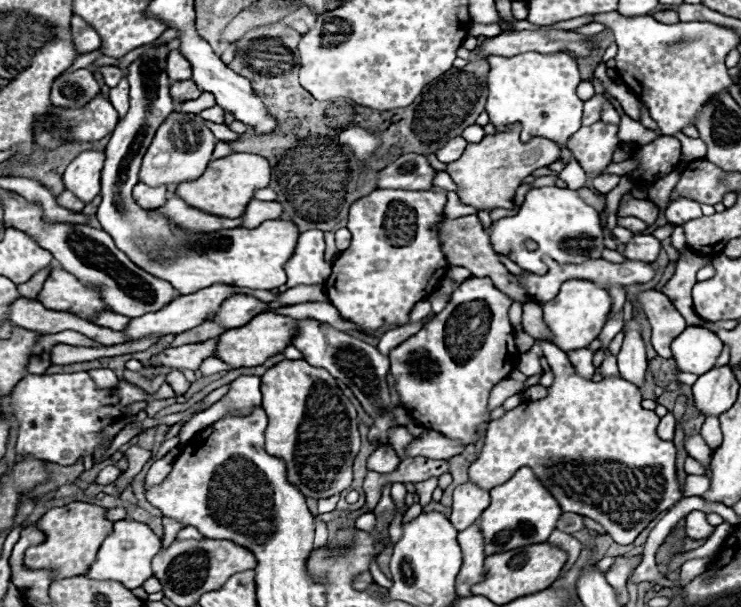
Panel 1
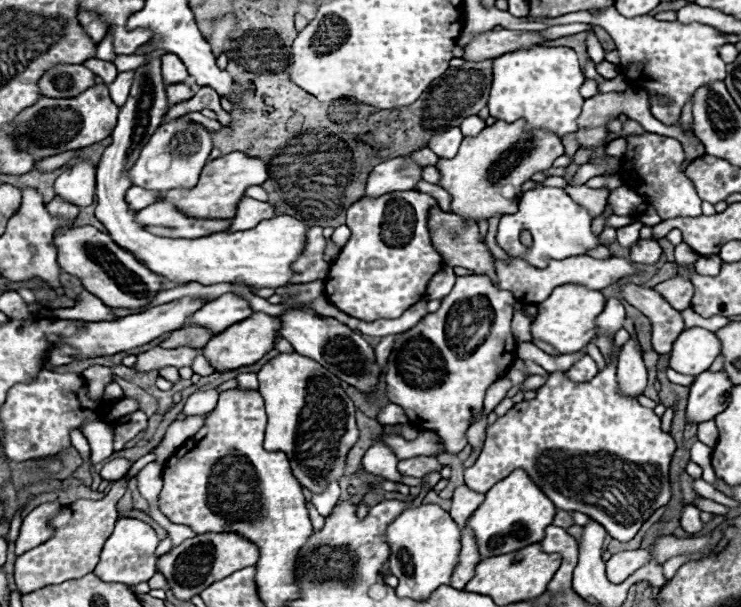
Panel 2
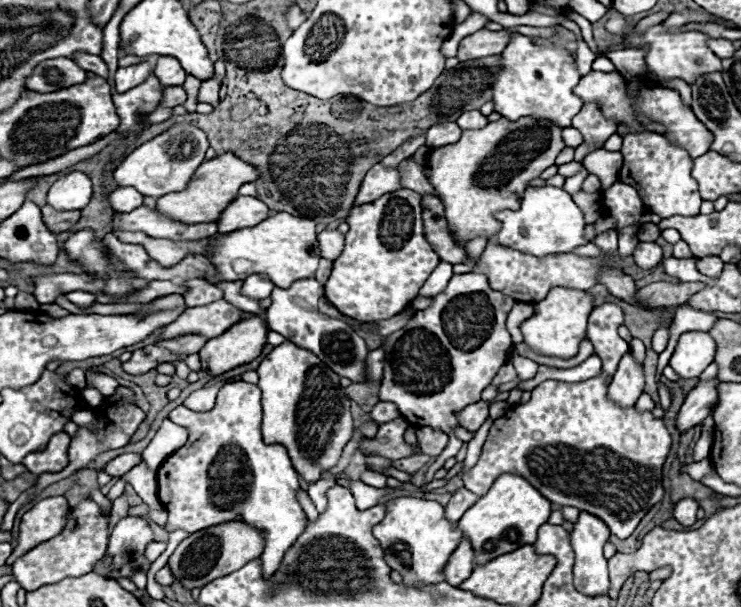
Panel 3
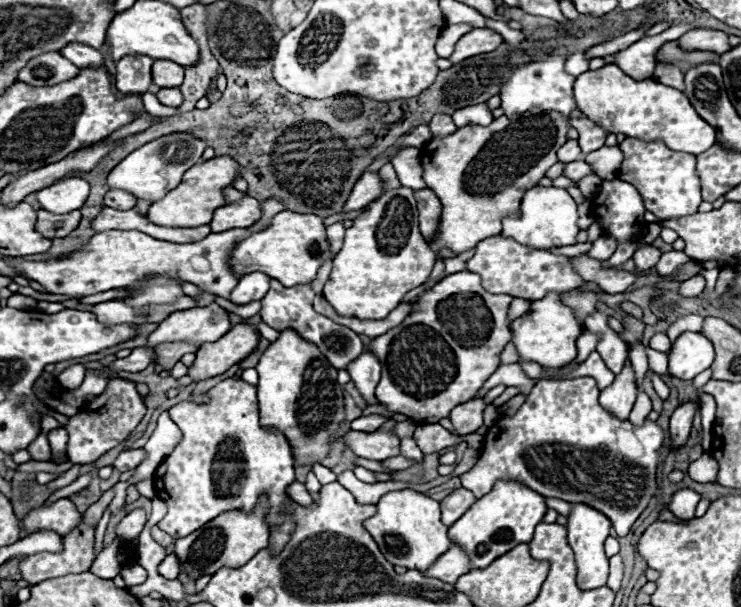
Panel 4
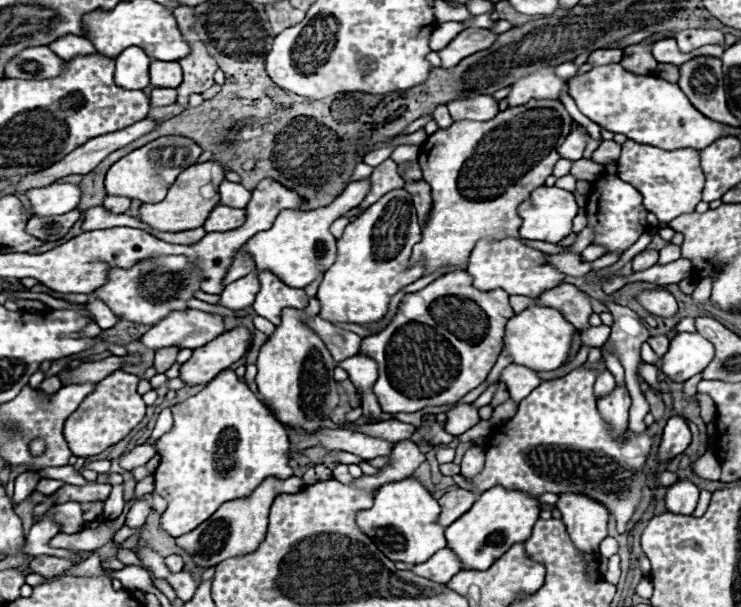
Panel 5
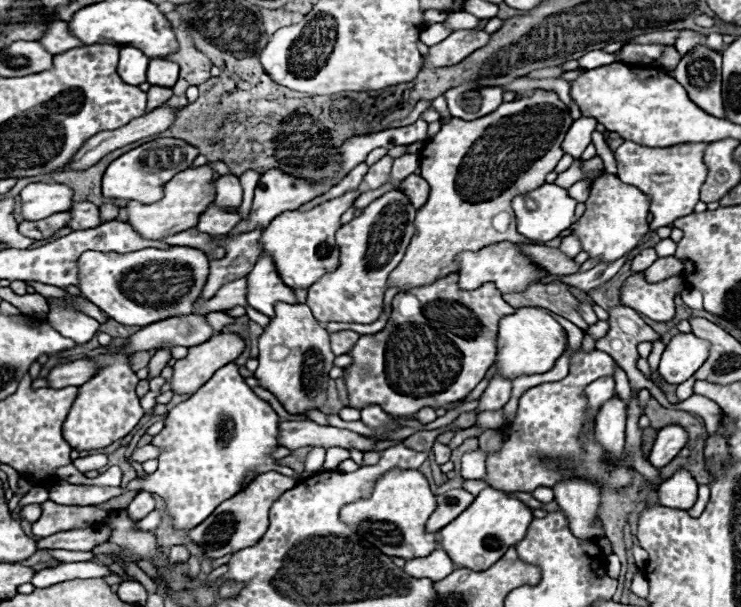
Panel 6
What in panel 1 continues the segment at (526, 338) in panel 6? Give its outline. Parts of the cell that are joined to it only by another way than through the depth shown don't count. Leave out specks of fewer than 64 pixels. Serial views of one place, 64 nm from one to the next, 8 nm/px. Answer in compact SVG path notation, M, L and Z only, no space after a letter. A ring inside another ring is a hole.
M572 278L562 284L560 294L554 300L542 304L542 310L544 310L544 322L550 328L556 346L568 352L588 346L602 332L608 318L608 310L612 310L612 296L608 294L608 290L596 286L594 282Z

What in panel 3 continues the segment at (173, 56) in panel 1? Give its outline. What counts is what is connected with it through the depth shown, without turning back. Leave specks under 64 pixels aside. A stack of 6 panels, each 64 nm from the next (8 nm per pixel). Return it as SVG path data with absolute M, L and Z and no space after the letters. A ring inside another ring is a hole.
M160 56L158 62L156 62L156 76L158 76L160 84L164 88L168 88L168 86L180 86L180 84L184 84L186 72L180 66L180 62L176 62L176 58L164 58L164 56Z

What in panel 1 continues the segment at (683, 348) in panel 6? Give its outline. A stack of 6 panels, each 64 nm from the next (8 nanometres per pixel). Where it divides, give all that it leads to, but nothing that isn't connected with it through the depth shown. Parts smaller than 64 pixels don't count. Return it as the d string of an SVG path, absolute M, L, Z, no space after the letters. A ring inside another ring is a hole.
M686 328L672 342L672 354L682 372L706 374L716 366L722 352L722 340L706 328Z

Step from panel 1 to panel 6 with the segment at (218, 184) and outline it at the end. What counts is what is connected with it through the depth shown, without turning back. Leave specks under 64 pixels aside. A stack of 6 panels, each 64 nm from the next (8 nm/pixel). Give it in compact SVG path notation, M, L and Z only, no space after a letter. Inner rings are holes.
M208 164L178 172L176 178L172 178L164 186L164 198L162 200L158 200L154 204L140 204L140 202L128 202L126 204L128 224L132 224L132 228L136 228L136 232L140 232L144 238L150 238L150 240L164 240L166 236L184 232L188 228L196 228L198 218L214 202L216 188L212 186L212 182L218 176L220 174Z

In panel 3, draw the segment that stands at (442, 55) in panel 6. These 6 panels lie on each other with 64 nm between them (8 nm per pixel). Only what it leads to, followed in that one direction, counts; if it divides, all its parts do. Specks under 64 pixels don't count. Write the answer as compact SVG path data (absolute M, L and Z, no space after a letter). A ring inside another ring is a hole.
M478 30L460 42L456 58L458 60L476 60L476 58L502 54L502 50L504 50L504 46L508 46L508 42L510 42L510 32L506 32L506 30L500 30L500 32Z

